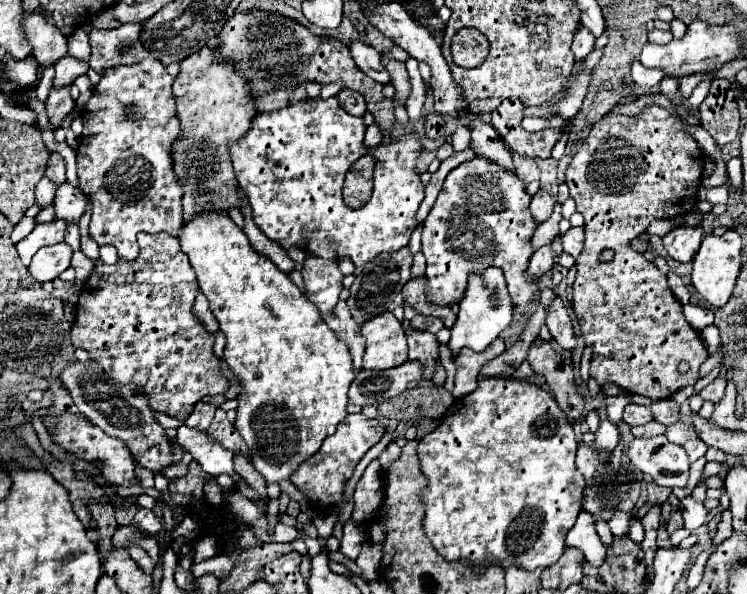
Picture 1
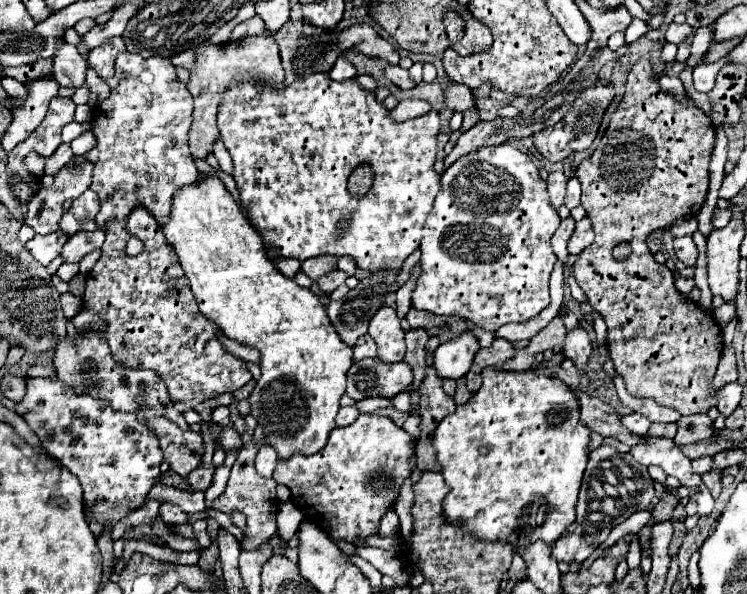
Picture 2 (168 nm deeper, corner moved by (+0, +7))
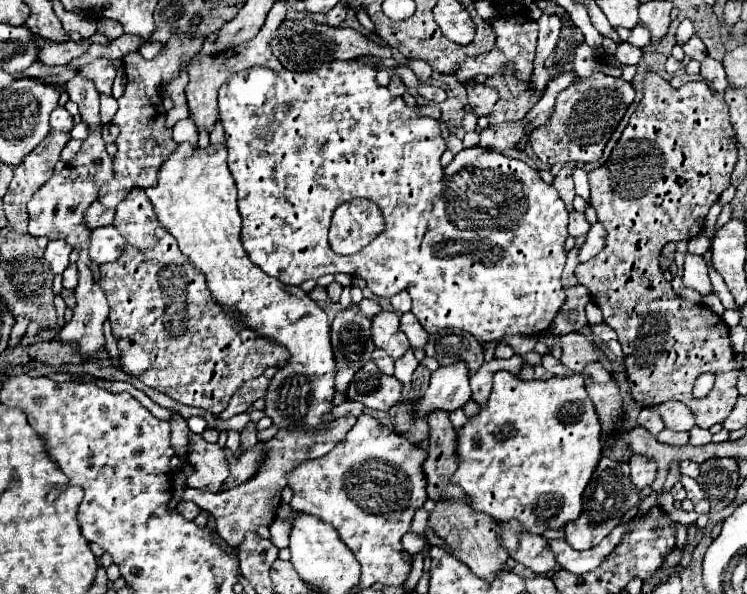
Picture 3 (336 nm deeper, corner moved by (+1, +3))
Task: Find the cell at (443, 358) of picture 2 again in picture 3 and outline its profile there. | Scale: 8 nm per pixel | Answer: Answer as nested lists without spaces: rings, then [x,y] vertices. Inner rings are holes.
[[[452,363],[448,367],[438,367],[432,373],[430,387],[416,405],[418,415],[428,415],[434,409],[454,411],[470,399],[468,367],[464,363]]]

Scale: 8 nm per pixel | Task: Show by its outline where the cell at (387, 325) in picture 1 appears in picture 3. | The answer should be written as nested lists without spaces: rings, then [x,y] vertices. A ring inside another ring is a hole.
[[[380,311],[372,319],[372,341],[392,359],[400,359],[410,349],[406,335],[398,327],[398,313],[394,311]]]

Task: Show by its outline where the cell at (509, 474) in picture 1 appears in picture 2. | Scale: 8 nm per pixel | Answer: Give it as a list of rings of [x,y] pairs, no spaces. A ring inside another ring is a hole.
[[[487,367],[483,371],[481,389],[465,405],[457,405],[457,411],[453,415],[447,415],[439,423],[439,427],[435,431],[435,437],[433,437],[433,445],[437,449],[437,461],[441,463],[441,473],[445,477],[445,483],[451,487],[451,493],[443,501],[445,517],[453,525],[467,525],[481,539],[489,539],[489,541],[501,539],[501,541],[507,541],[511,545],[517,545],[523,539],[527,539],[527,541],[541,539],[541,541],[553,545],[567,531],[567,527],[575,521],[575,503],[577,503],[579,487],[581,487],[587,457],[589,457],[591,431],[589,431],[589,427],[585,427],[581,423],[579,411],[581,411],[581,407],[579,407],[579,401],[577,401],[575,393],[561,379],[537,375],[535,371],[521,371],[519,373],[519,371],[505,371],[505,369],[497,369],[497,367]]]

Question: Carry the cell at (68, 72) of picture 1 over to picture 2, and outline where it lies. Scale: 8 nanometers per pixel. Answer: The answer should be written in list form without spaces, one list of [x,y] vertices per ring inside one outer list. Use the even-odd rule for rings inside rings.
[[[51,77],[47,79],[37,79],[27,83],[27,99],[11,99],[11,105],[7,107],[13,115],[11,125],[7,127],[5,135],[1,137],[3,149],[9,153],[15,145],[25,141],[43,121],[47,113],[47,105],[53,97],[57,97],[59,83]]]

